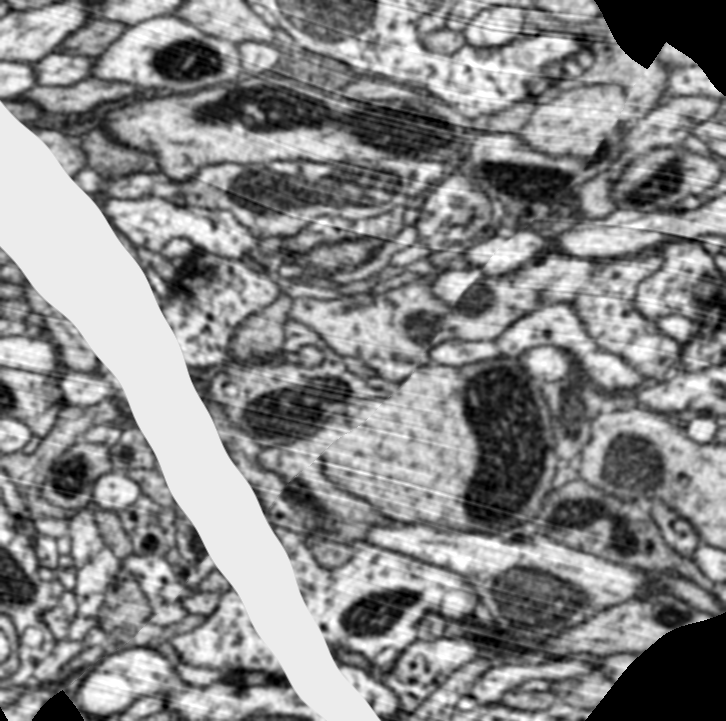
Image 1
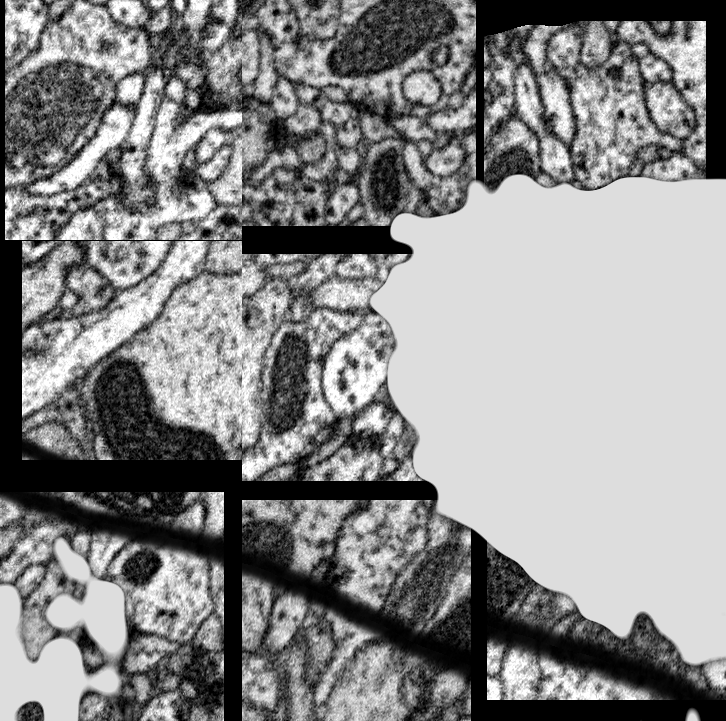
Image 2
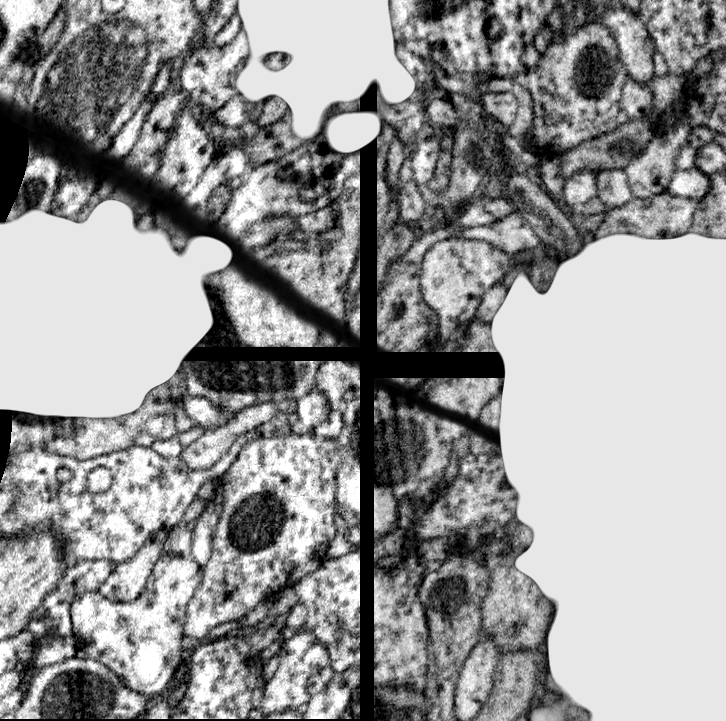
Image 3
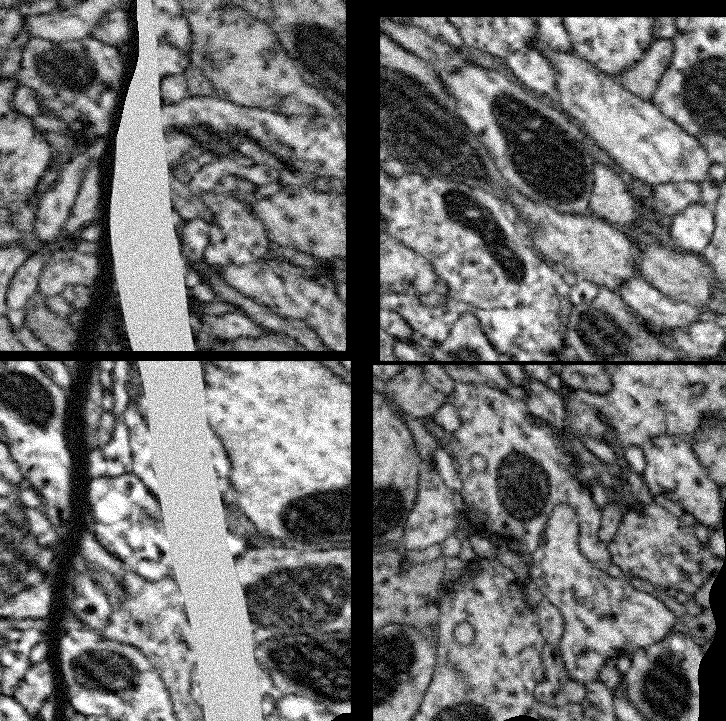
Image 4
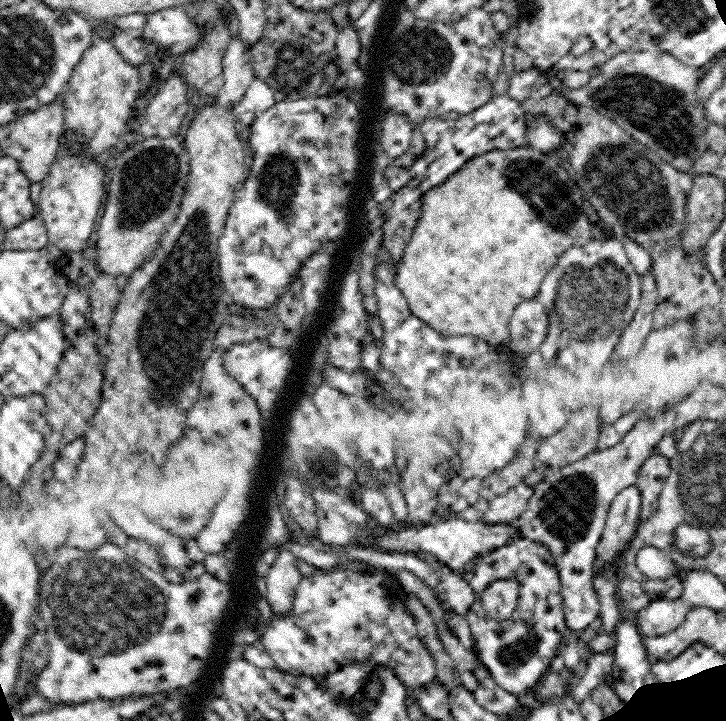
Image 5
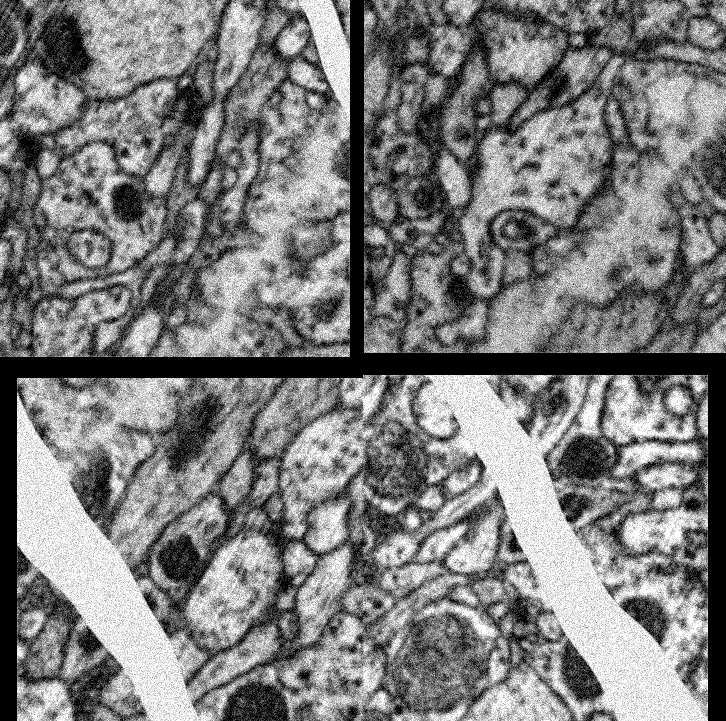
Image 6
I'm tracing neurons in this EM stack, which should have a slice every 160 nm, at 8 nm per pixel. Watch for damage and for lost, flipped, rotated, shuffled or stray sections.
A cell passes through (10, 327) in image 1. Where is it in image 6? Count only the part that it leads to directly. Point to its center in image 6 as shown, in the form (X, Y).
(577, 75)

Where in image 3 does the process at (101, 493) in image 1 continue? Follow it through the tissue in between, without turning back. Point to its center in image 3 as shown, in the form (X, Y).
(425, 161)

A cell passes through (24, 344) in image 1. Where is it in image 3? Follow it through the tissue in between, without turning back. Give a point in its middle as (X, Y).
(580, 188)

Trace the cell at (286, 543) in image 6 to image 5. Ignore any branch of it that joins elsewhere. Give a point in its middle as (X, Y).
(8, 189)

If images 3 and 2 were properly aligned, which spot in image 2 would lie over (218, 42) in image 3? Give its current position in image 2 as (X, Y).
(179, 93)

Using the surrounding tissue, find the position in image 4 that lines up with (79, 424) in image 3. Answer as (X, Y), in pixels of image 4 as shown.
(403, 651)

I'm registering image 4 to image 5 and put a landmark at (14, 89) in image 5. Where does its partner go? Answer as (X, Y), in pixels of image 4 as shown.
(695, 81)

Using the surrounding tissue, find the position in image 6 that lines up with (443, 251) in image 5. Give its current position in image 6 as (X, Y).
(183, 15)

